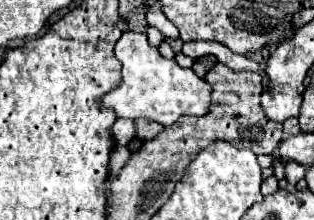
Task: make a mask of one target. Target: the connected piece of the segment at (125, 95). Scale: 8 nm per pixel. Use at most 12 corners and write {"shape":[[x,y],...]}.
{"shape":[[146,34],[114,48],[122,86],[102,96],[118,118],[164,127],[202,116],[210,86],[164,58]]}

